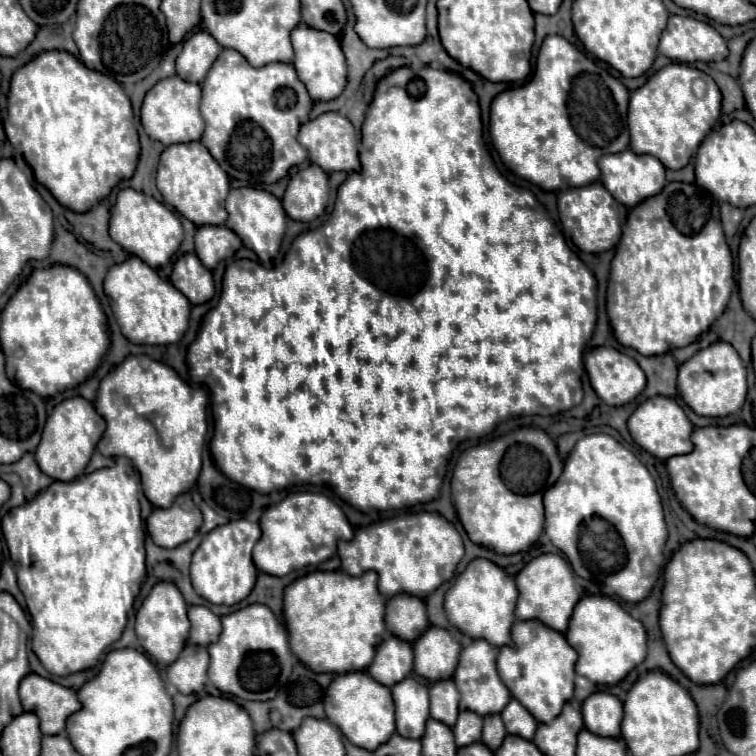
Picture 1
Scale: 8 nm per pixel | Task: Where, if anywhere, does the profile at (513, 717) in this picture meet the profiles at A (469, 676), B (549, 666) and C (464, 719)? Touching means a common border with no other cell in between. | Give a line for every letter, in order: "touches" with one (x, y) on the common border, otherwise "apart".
A: touches (505, 706)
B: touches (526, 709)
C: apart

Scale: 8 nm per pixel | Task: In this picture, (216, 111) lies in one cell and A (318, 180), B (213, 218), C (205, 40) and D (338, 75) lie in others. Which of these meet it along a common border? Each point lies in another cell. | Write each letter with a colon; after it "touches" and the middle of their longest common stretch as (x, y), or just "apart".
A: touches (295, 168)
B: touches (214, 158)
C: touches (211, 66)
D: touches (302, 83)

